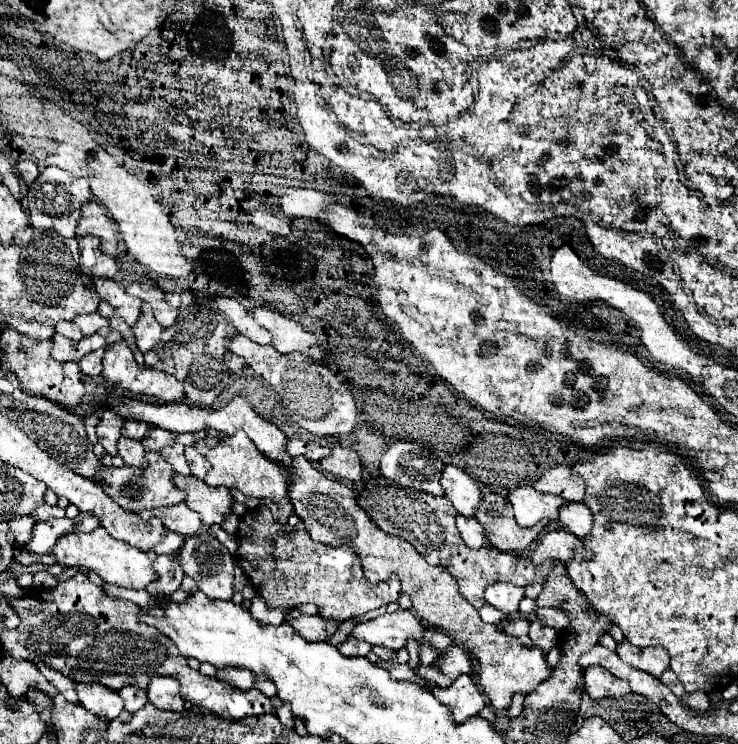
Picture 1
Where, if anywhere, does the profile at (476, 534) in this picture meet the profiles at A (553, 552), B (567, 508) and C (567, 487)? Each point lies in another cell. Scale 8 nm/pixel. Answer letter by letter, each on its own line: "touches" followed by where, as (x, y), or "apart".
A: apart
B: apart
C: apart

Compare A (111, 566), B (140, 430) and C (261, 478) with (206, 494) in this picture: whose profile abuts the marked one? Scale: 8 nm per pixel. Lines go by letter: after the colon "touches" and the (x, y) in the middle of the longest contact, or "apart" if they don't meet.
A: apart
B: apart
C: touches (214, 486)

